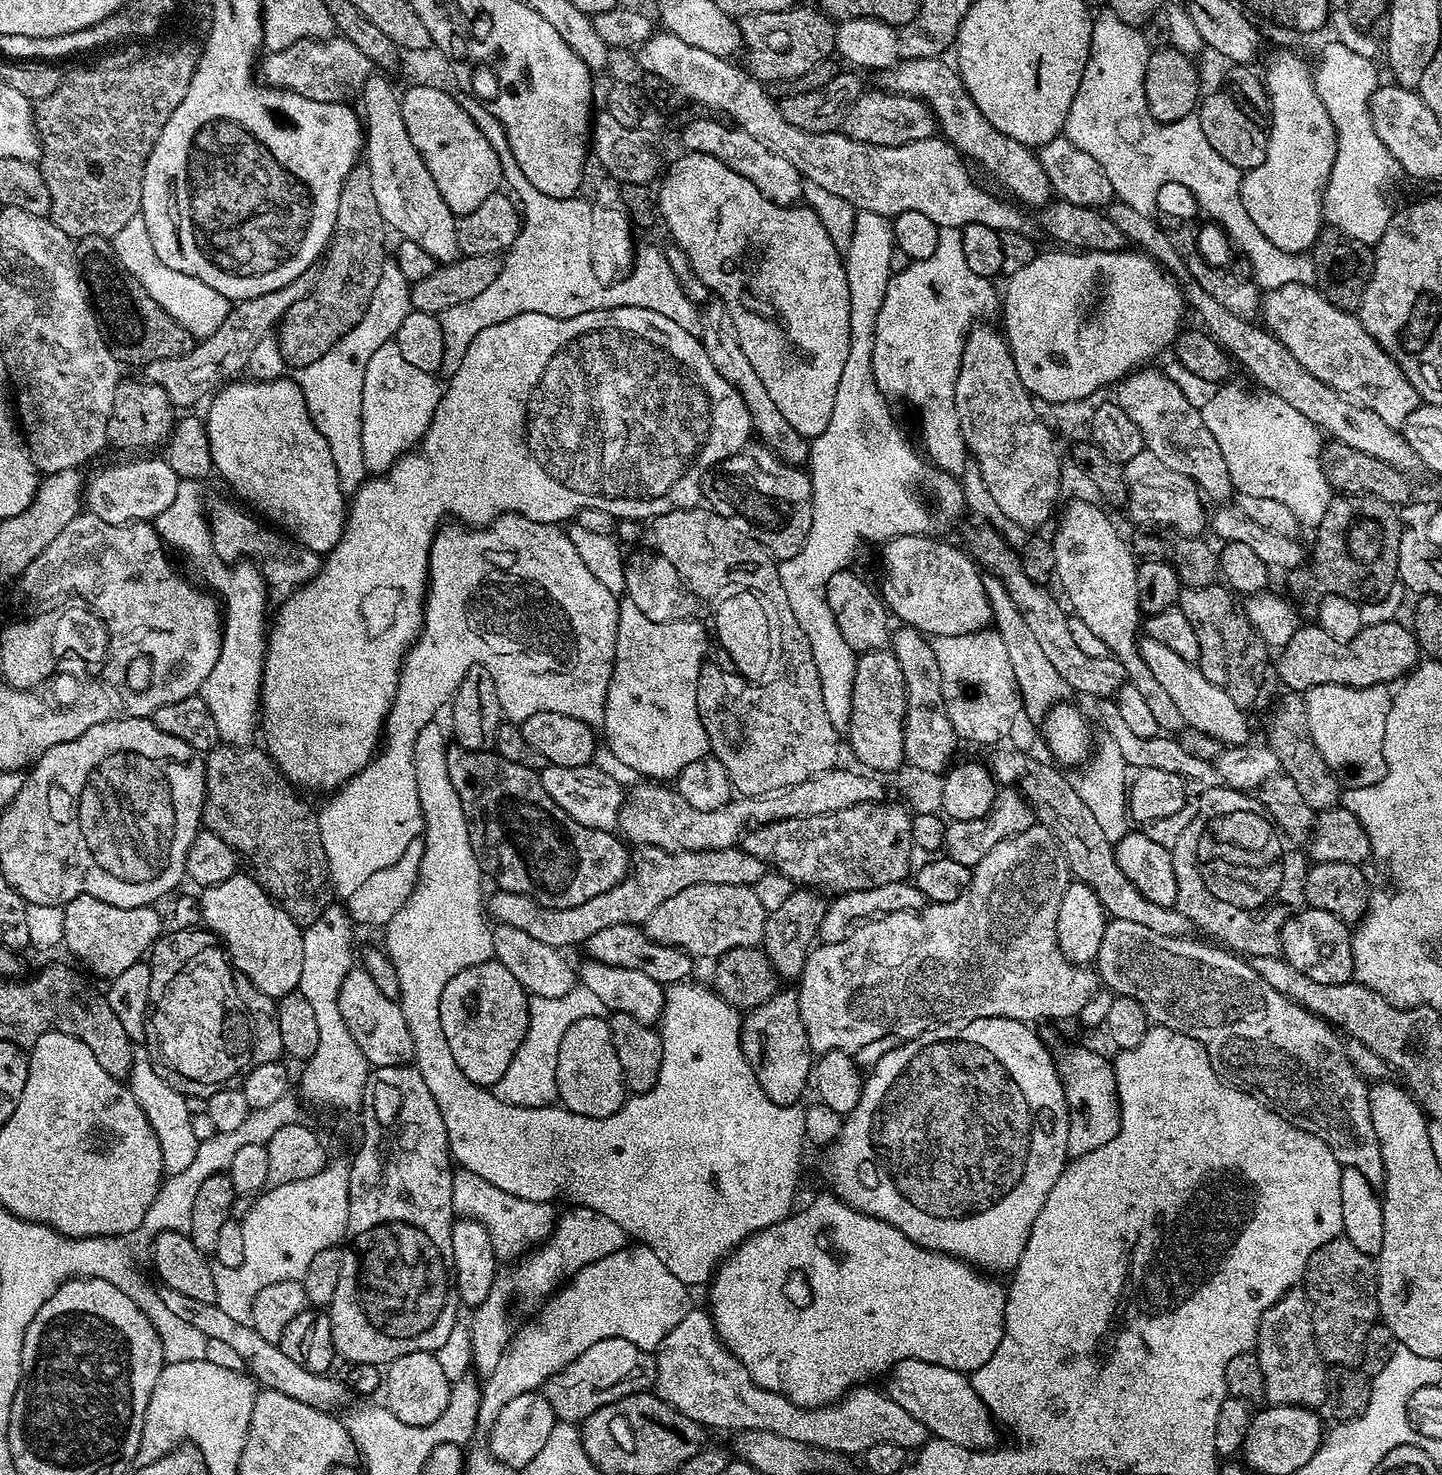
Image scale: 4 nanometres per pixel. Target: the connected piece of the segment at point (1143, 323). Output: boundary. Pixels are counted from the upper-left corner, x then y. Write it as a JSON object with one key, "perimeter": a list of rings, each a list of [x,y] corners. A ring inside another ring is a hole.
{"perimeter":[[[1056,250],[1060,252],[1041,251],[1030,262],[1030,266],[1022,266],[1018,274],[1007,277],[1008,285],[1002,288],[1002,312],[1004,308],[1004,328],[1006,347],[1012,351],[1012,357],[1018,370],[1018,378],[1022,378],[1022,386],[1032,396],[1044,398],[1047,402],[1072,402],[1074,399],[1086,398],[1099,388],[1107,388],[1124,379],[1130,372],[1137,371],[1147,365],[1164,347],[1171,345],[1181,331],[1180,319],[1186,313],[1186,301],[1181,285],[1175,276],[1165,272],[1164,268],[1145,252],[1137,251],[1136,272],[1132,268],[1124,268],[1128,264],[1127,251],[1089,252],[1087,250]]]}

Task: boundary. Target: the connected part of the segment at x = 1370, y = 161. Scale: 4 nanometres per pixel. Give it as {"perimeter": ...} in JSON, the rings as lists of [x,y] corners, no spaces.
{"perimeter":[[[1339,42],[1328,44],[1320,56],[1320,65],[1314,68],[1313,80],[1315,92],[1322,99],[1322,104],[1330,114],[1336,136],[1336,154],[1331,176],[1324,188],[1323,210],[1325,221],[1334,228],[1350,234],[1352,238],[1369,246],[1374,246],[1386,234],[1386,226],[1390,226],[1393,209],[1388,202],[1388,192],[1397,183],[1392,176],[1392,168],[1400,168],[1399,162],[1382,146],[1378,134],[1372,128],[1372,109],[1370,101],[1372,93],[1378,87],[1375,63],[1371,59],[1356,54],[1353,50]]]}

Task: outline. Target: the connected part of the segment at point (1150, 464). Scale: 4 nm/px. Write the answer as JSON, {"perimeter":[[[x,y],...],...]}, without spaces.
{"perimeter":[[[1147,450],[1134,454],[1134,458],[1123,465],[1123,470],[1128,483],[1126,513],[1134,523],[1144,524],[1140,526],[1152,530],[1172,528],[1168,530],[1181,536],[1200,536],[1203,533],[1203,528],[1206,528],[1205,501],[1196,481],[1178,474],[1178,470],[1170,470],[1170,466],[1162,466],[1162,462]]]}

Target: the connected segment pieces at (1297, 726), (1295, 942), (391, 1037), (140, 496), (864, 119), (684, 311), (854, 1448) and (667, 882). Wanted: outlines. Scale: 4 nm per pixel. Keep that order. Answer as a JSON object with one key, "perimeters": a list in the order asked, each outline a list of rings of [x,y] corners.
{"perimeters":[[[[1291,690],[1283,694],[1285,696],[1273,706],[1272,713],[1268,716],[1267,747],[1272,748],[1274,754],[1278,754],[1281,773],[1288,776],[1290,782],[1294,782],[1296,789],[1302,793],[1306,806],[1310,806],[1313,813],[1335,808],[1342,800],[1342,784],[1337,773],[1324,761],[1322,754],[1318,754],[1318,746],[1314,746],[1314,738],[1310,734],[1310,726],[1306,718],[1303,695]]],[[[1305,907],[1303,910],[1292,915],[1282,926],[1280,931],[1280,951],[1283,959],[1288,961],[1294,970],[1306,974],[1314,982],[1323,984],[1347,984],[1353,979],[1354,970],[1354,950],[1352,949],[1353,929],[1347,924],[1343,924],[1334,914],[1326,914],[1326,910]]],[[[353,966],[346,974],[338,994],[338,1010],[342,1010],[342,1018],[346,1018],[346,1026],[350,1034],[354,1034],[354,1042],[358,1042],[358,1050],[362,1050],[372,1068],[398,1066],[412,1060],[414,1042],[399,1003],[386,998],[386,994],[374,986],[374,978],[370,978],[363,967]]],[[[132,458],[132,461],[129,464],[116,464],[113,468],[104,468],[100,473],[97,474],[96,477],[89,479],[86,484],[86,508],[91,515],[97,516],[98,518],[102,518],[106,522],[110,522],[111,524],[134,524],[137,522],[152,522],[155,521],[155,516],[160,516],[163,514],[171,513],[172,511],[172,503],[174,502],[174,498],[178,498],[178,486],[180,485],[181,478],[178,474],[174,474],[174,470],[170,470],[170,466],[168,465],[167,459],[160,458],[160,460],[136,460],[140,458]]],[[[864,91],[856,99],[854,106],[850,106],[842,125],[844,135],[854,138],[858,142],[887,148],[918,142],[937,135],[936,116],[928,109],[928,105],[924,101],[915,100],[912,96],[903,96],[897,92],[875,91]]],[[[457,91],[455,93],[458,106],[462,106],[462,110],[466,110],[466,114],[470,114],[470,122],[474,122],[478,126],[478,130],[482,130],[486,142],[490,142],[490,146],[494,146],[494,154],[498,154],[502,166],[503,183],[507,187],[509,184],[513,188],[511,191],[522,209],[523,220],[518,238],[503,257],[498,278],[494,278],[494,282],[490,282],[490,287],[487,290],[482,290],[482,294],[477,294],[475,298],[470,298],[466,302],[458,302],[458,306],[450,306],[450,310],[442,310],[438,314],[443,345],[445,346],[445,356],[442,358],[439,371],[445,377],[453,376],[458,370],[458,366],[462,366],[462,358],[466,358],[466,350],[470,350],[470,342],[474,342],[474,338],[478,338],[478,334],[482,334],[482,330],[486,330],[486,326],[498,326],[498,322],[510,322],[510,318],[518,318],[518,314],[550,314],[554,318],[565,320],[599,308],[638,306],[646,310],[654,310],[654,314],[663,314],[664,317],[678,322],[678,326],[682,326],[682,330],[686,330],[686,334],[700,336],[702,318],[698,314],[694,302],[690,302],[690,298],[686,298],[682,286],[678,286],[678,278],[674,274],[670,262],[664,257],[664,248],[660,246],[655,248],[652,244],[642,246],[640,244],[635,249],[635,260],[632,261],[631,271],[624,279],[605,286],[602,280],[595,276],[591,264],[592,204],[587,199],[586,201],[580,200],[581,198],[566,200],[550,198],[546,194],[542,194],[542,190],[530,186],[530,178],[526,178],[526,174],[522,174],[522,166],[518,166],[518,162],[514,162],[514,154],[508,145],[506,130],[502,126],[502,122],[498,122],[498,118],[494,118],[494,114],[490,114],[490,110],[486,110],[486,106],[481,100],[476,99],[467,91],[464,92]]],[[[688,1311],[682,1322],[666,1334],[655,1357],[655,1394],[708,1430],[725,1428],[731,1434],[766,1430],[848,1458],[855,1452],[862,1454],[870,1450],[870,1446],[878,1446],[878,1442],[894,1442],[894,1446],[902,1446],[905,1450],[919,1450],[930,1439],[928,1428],[922,1426],[918,1418],[902,1410],[902,1406],[883,1391],[875,1392],[872,1386],[857,1386],[836,1403],[821,1408],[803,1408],[782,1394],[758,1386],[742,1362],[738,1362],[716,1335],[716,1327],[707,1311]]],[[[647,846],[641,847],[640,852],[635,853],[634,863],[631,865],[630,871],[625,876],[618,886],[614,886],[606,894],[598,894],[598,898],[590,898],[590,902],[582,902],[582,906],[570,906],[569,908],[544,908],[538,902],[534,902],[534,898],[530,898],[524,894],[514,894],[513,892],[502,892],[499,890],[493,891],[493,896],[489,895],[486,900],[486,912],[489,917],[496,924],[509,924],[514,926],[514,930],[522,930],[526,934],[530,934],[530,938],[538,938],[538,942],[546,942],[546,946],[551,948],[559,948],[567,950],[571,944],[583,945],[590,938],[590,934],[598,934],[598,930],[606,930],[610,926],[618,926],[619,924],[635,924],[637,926],[643,925],[650,918],[650,914],[654,914],[658,910],[658,906],[662,906],[662,902],[666,902],[669,898],[674,898],[674,894],[678,894],[678,890],[686,890],[686,886],[698,886],[699,884],[721,884],[722,886],[742,886],[747,884],[749,886],[759,885],[759,880],[763,878],[766,865],[763,861],[750,854],[744,852],[742,847],[723,848],[722,850],[706,850],[705,852],[671,852],[670,850],[662,850],[661,848],[649,848]]]]}

